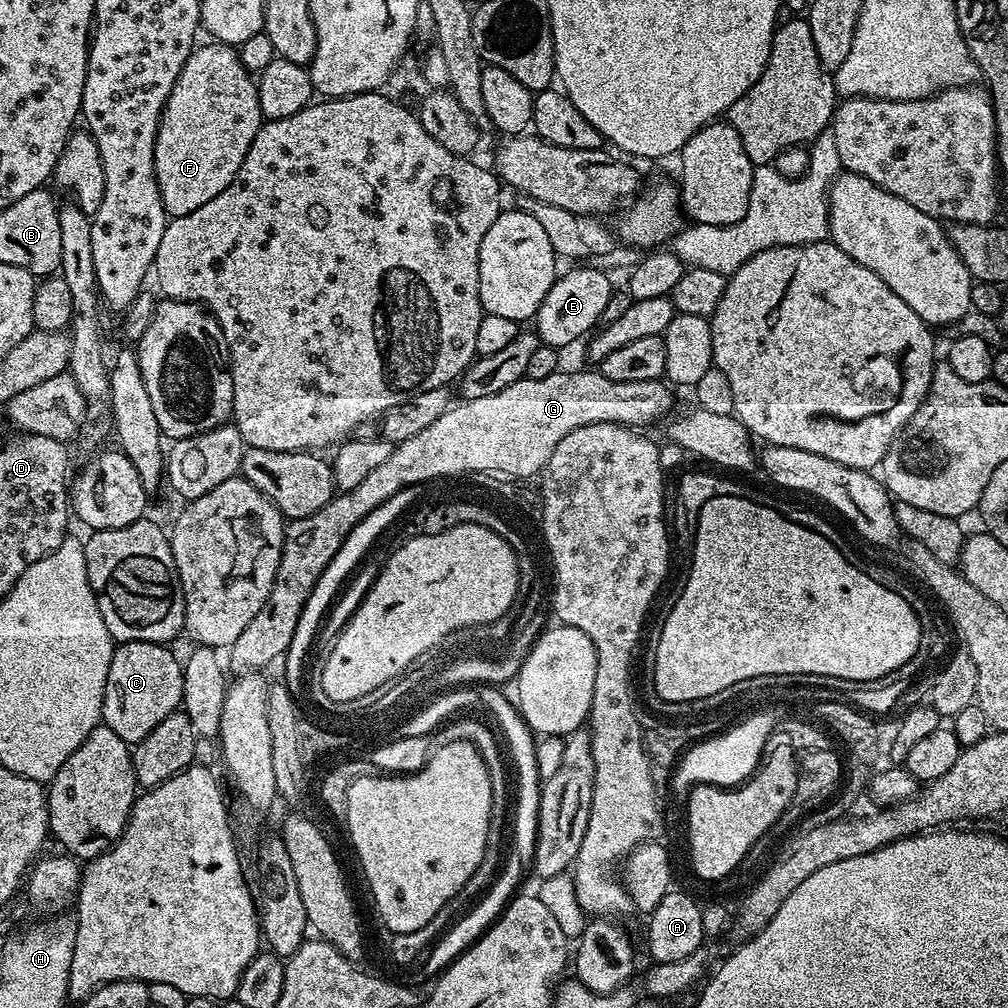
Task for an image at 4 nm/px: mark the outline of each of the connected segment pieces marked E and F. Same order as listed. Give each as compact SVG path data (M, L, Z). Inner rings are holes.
M572 266L565 276L564 273L557 275L534 317L536 335L543 343L557 350L564 350L567 344L574 343L579 336L587 337L601 323L606 302L610 300L614 289L614 283L608 277L611 275L607 271L595 266L580 267L584 266Z
M219 42L207 43L193 48L190 58L186 58L186 66L182 66L178 82L174 82L174 90L170 90L170 98L164 103L164 113L160 115L154 146L154 174L169 217L198 210L198 206L210 202L210 198L222 194L222 190L232 184L234 174L238 174L238 166L242 166L242 158L246 158L246 150L250 150L250 142L254 142L254 134L258 134L262 123L256 80L244 67L239 51Z

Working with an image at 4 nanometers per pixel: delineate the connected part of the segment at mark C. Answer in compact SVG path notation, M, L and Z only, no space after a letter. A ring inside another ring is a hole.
M129 640L117 643L112 649L100 719L103 727L114 730L114 734L118 734L118 738L125 740L129 746L146 738L146 734L150 734L150 730L154 730L162 718L181 707L184 669L181 661L176 661L172 650L171 647L154 642Z

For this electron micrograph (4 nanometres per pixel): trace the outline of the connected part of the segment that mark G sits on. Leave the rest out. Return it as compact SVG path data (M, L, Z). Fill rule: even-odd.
M558 370L550 374L550 378L519 380L506 386L506 390L498 390L498 394L490 394L486 398L461 399L453 403L452 407L446 410L446 414L438 418L438 422L434 422L419 434L414 434L414 438L406 438L406 442L395 445L390 458L386 458L386 462L376 467L359 486L354 486L354 490L333 496L329 504L318 510L318 514L310 514L306 518L291 521L284 529L282 558L278 562L278 574L270 590L270 598L266 598L266 606L258 610L258 614L249 622L246 630L242 630L242 634L238 634L238 638L232 643L230 649L232 657L227 657L227 667L231 671L233 668L233 673L236 674L259 672L267 669L267 664L274 663L276 659L279 661L285 655L310 592L314 590L315 583L321 578L322 572L337 554L339 547L346 541L347 535L372 510L381 506L388 498L393 498L394 494L398 494L403 488L424 486L429 482L443 481L445 478L465 478L475 473L491 473L501 478L522 478L518 476L536 478L543 472L546 462L550 462L554 446L558 446L558 442L562 442L562 438L566 438L570 430L578 430L578 426L622 424L625 428L644 430L647 429L647 424L660 419L663 421L673 411L671 410L673 389L663 379L650 382L614 382L603 376L599 370L564 371Z

